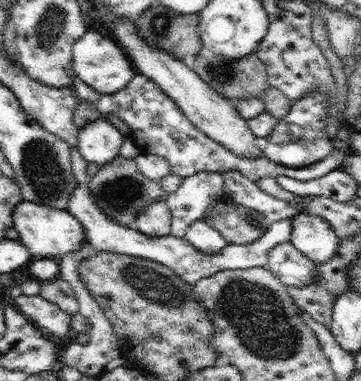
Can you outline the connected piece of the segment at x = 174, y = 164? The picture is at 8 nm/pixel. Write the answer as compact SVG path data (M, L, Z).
M137 74L128 83L128 86L114 92L114 94L102 94L95 91L76 75L74 75L74 81L72 81L70 88L76 92L81 101L92 103L100 113L100 117L104 119L111 115L119 117L132 129L132 135L134 135L132 140L136 139L136 145L142 147L144 153L154 153L154 155L162 156L170 164L171 173L180 175L183 178L190 177L201 171L222 173L235 169L255 182L265 177L277 178L284 173L287 173L291 178L308 181L318 179L341 167L345 156L344 150L334 149L322 161L311 163L308 167L300 169L294 169L293 167L286 169L285 166L277 164L264 155L254 159L238 157L230 150L226 150L220 143L214 142L204 132L193 127L193 123L182 114L178 105L162 91L161 87L141 74Z

